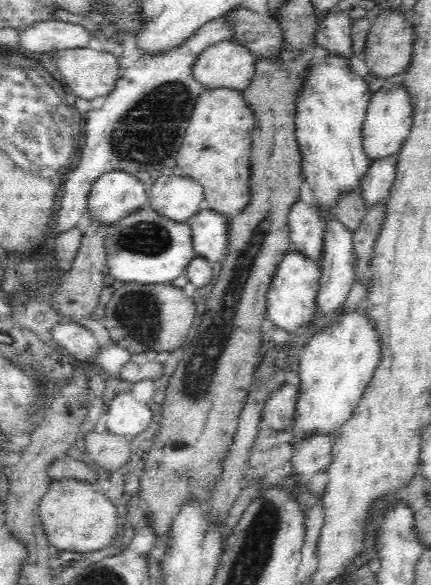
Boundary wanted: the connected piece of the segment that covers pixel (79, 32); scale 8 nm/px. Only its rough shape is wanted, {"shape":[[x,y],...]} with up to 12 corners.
{"shape":[[52,19],[20,29],[28,54],[84,48],[80,24]]}

